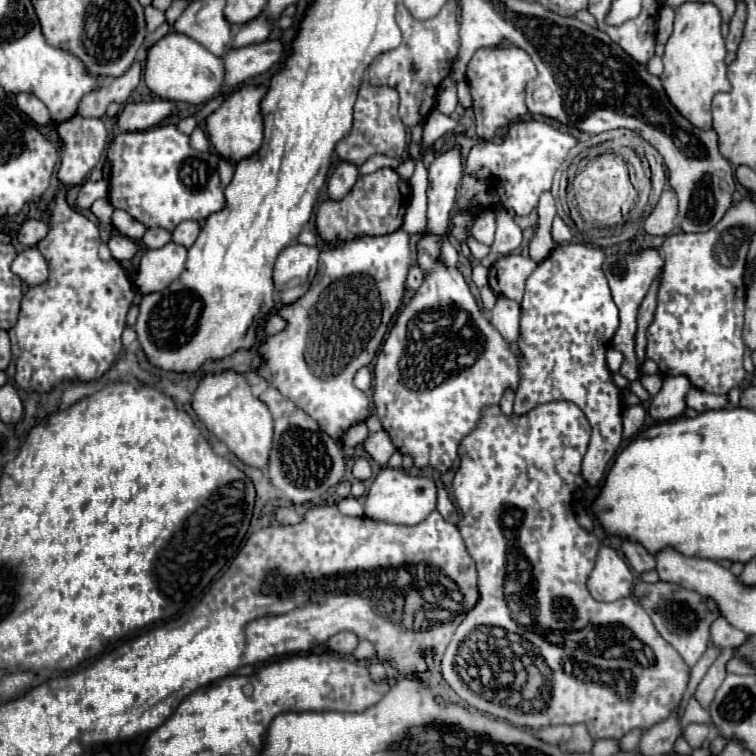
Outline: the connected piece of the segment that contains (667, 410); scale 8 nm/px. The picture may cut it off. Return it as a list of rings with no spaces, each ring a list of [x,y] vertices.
[[[666,376],[660,392],[650,402],[648,414],[654,420],[678,418],[686,408],[684,396],[688,394],[690,388],[692,388],[692,384],[690,384],[688,376]]]

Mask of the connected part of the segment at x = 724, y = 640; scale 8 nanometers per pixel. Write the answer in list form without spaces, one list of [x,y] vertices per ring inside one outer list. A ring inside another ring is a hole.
[[[718,616],[714,622],[712,622],[712,642],[716,646],[738,646],[744,642],[744,632],[740,632],[738,628],[734,628],[732,624],[726,622],[726,618]]]

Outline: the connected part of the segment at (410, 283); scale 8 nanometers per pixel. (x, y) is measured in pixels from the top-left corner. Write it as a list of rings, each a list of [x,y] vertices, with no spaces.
[[[412,264],[412,268],[408,270],[406,286],[408,286],[410,290],[418,290],[418,288],[420,288],[420,284],[422,284],[422,280],[424,280],[424,274],[422,274],[422,270],[420,270],[416,264]]]

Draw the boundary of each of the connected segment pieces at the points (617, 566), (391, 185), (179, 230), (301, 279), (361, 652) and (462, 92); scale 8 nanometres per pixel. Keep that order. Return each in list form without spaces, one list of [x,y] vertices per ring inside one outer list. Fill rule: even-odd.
[[[602,546],[596,556],[596,566],[588,580],[588,590],[596,600],[614,602],[632,594],[634,574],[616,550]]]
[[[380,168],[374,174],[358,178],[358,182],[346,194],[344,200],[322,202],[316,212],[316,230],[324,242],[348,242],[360,236],[392,234],[402,226],[408,196],[410,196],[408,184],[392,168]]]
[[[182,222],[172,232],[172,242],[184,244],[184,248],[190,248],[194,244],[194,240],[198,238],[198,234],[200,234],[200,224],[198,222]]]
[[[292,244],[280,252],[272,278],[282,304],[296,302],[310,288],[318,268],[318,254],[318,248],[302,244]]]
[[[360,640],[360,644],[352,652],[352,656],[356,660],[370,660],[370,658],[374,658],[374,646],[368,640]]]
[[[458,82],[456,84],[456,90],[458,90],[458,102],[464,110],[468,110],[472,106],[472,96],[470,96],[470,88],[466,82]]]

